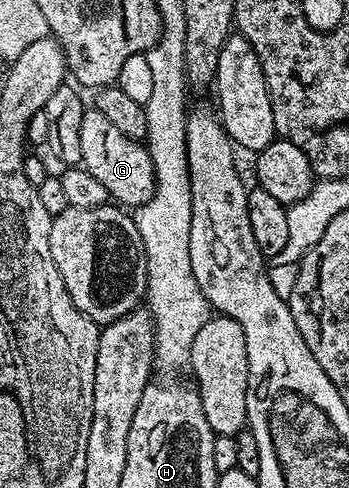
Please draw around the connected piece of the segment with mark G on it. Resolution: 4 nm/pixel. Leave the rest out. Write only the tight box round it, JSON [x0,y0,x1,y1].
[79,109,155,209]

